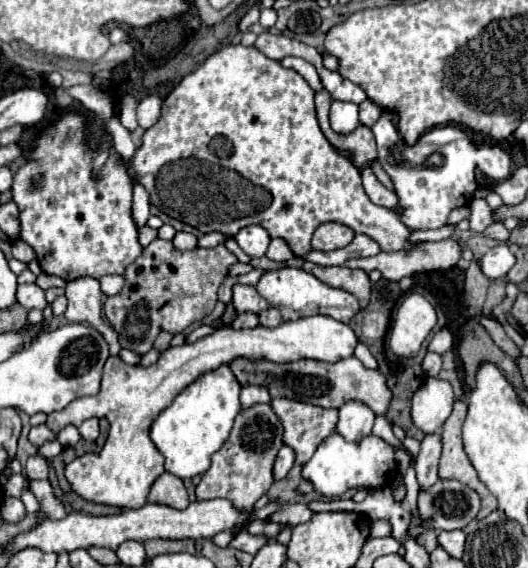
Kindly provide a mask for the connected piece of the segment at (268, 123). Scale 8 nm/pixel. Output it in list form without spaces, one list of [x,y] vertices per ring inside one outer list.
[[[243,44],[223,46],[213,56],[209,56],[195,72],[187,74],[179,82],[179,86],[165,98],[163,110],[161,110],[161,118],[157,120],[155,126],[151,126],[149,130],[145,130],[145,134],[143,134],[143,146],[137,150],[135,160],[133,162],[125,160],[127,170],[129,170],[131,176],[137,174],[139,180],[141,180],[141,184],[145,184],[145,188],[147,188],[147,192],[151,196],[151,204],[155,204],[159,210],[163,210],[171,218],[177,218],[177,220],[181,220],[181,222],[197,228],[203,234],[205,232],[221,232],[225,236],[235,236],[243,226],[259,224],[259,226],[263,226],[269,232],[271,238],[283,238],[287,242],[287,246],[293,250],[295,256],[305,256],[305,254],[309,254],[313,250],[311,248],[311,236],[313,236],[313,232],[321,224],[325,224],[325,222],[337,222],[337,224],[349,226],[353,232],[367,234],[369,238],[373,238],[381,246],[381,252],[399,252],[399,250],[413,250],[413,248],[417,248],[419,244],[413,244],[409,240],[411,230],[405,224],[401,224],[401,220],[395,216],[393,210],[377,206],[377,204],[373,204],[367,198],[367,194],[363,190],[363,184],[361,184],[359,170],[347,158],[343,158],[341,154],[337,154],[333,150],[333,146],[329,144],[329,140],[323,136],[323,132],[319,128],[319,122],[317,122],[317,110],[315,110],[313,96],[315,96],[315,92],[311,90],[311,86],[305,82],[303,76],[299,76],[295,70],[283,68],[277,60],[267,58],[257,48],[253,48],[253,46],[247,48]]]

